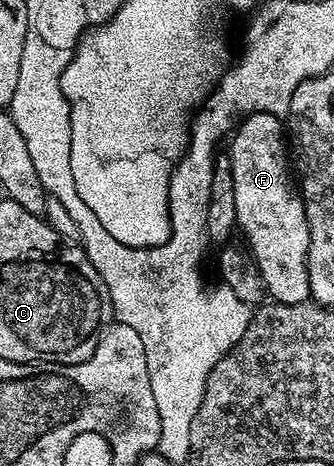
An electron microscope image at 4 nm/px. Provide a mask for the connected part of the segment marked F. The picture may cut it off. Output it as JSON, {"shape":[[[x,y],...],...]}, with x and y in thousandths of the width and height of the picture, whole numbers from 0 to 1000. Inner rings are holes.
{"shape":[[[805,240],[743,245],[701,273],[689,303],[698,414],[710,418],[710,485],[740,509],[737,526],[763,573],[775,577],[790,624],[841,652],[916,648],[931,639],[919,573],[925,481],[904,414],[877,388],[877,365],[865,354],[850,255]]]}

